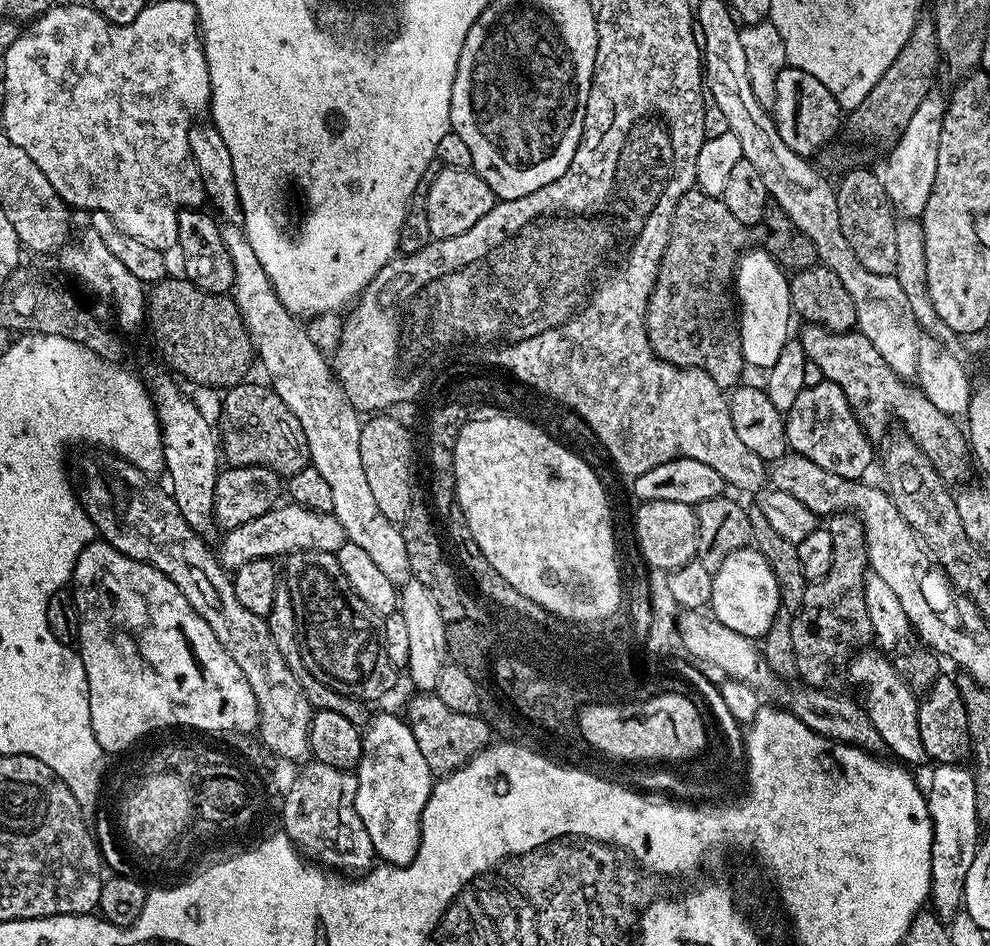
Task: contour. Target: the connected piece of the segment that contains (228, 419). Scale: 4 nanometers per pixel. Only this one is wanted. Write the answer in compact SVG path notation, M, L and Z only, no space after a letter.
M241 382L231 385L231 387L225 391L228 393L225 394L224 401L220 404L218 435L222 445L223 459L234 468L241 468L247 464L254 464L257 462L276 462L272 460L307 461L308 443L306 442L306 434L302 430L302 422L298 422L298 418L294 418L290 406L286 406L286 402L282 402L282 398L278 398L276 391L267 383L248 383L249 382Z

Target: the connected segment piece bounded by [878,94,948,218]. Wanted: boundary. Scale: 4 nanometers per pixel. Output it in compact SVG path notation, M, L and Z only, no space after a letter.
M939 94L922 98L918 110L914 110L914 118L910 118L906 130L887 153L884 169L879 169L878 175L888 200L901 217L919 218L926 210L926 202L930 202L930 190L934 188L938 170L938 142L947 108L945 97L943 100Z

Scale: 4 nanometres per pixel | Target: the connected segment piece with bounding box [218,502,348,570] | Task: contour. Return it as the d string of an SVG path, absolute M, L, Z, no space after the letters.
M291 502L281 503L262 514L262 518L253 518L250 522L242 522L242 526L227 529L224 536L218 547L218 559L220 565L229 570L238 569L251 560L284 558L297 550L335 553L348 542L345 528L335 515L315 512Z

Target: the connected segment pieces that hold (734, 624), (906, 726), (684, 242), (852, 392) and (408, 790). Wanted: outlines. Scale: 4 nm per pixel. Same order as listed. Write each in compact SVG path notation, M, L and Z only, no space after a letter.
M755 547L733 549L725 555L720 568L713 573L709 604L711 615L723 629L762 638L779 615L781 606L777 578Z
M861 650L852 657L852 661L848 663L847 679L853 680L864 691L862 703L868 711L870 722L874 722L874 730L878 730L885 749L889 753L892 751L897 756L893 757L905 765L925 763L922 738L918 734L920 700L917 693L912 692L910 686L906 686L906 682L898 674L895 663L889 657L887 660L884 657L887 655L883 651L872 651Z
M693 186L678 198L668 245L656 275L656 285L648 299L646 326L654 354L679 368L697 368L710 374L716 385L725 390L737 387L742 380L740 375L746 372L733 280L739 259L749 247L748 232L749 229L740 224L730 210L726 210L721 197L711 196Z
M805 323L803 327L798 333L798 339L804 356L822 370L825 380L829 380L842 390L842 394L846 394L846 402L850 402L852 413L856 415L857 422L869 440L880 442L885 439L889 431L889 412L894 419L900 420L899 427L904 435L924 451L926 458L930 458L941 476L948 478L951 477L951 472L964 472L968 464L970 468L970 445L965 429L961 425L959 428L956 425L959 423L953 417L938 410L938 406L934 406L934 402L930 402L930 398L926 398L919 387L894 374L894 370L890 370L890 366L886 364L886 358L882 358L882 354L874 350L870 338L866 338L858 330L831 332L810 323Z
M388 712L377 716L375 713L362 735L362 758L354 769L358 782L354 806L370 833L377 857L395 868L404 868L418 854L420 819L432 793L434 777L426 758L422 758L422 750L418 750L418 742L414 742L407 719L399 720Z

